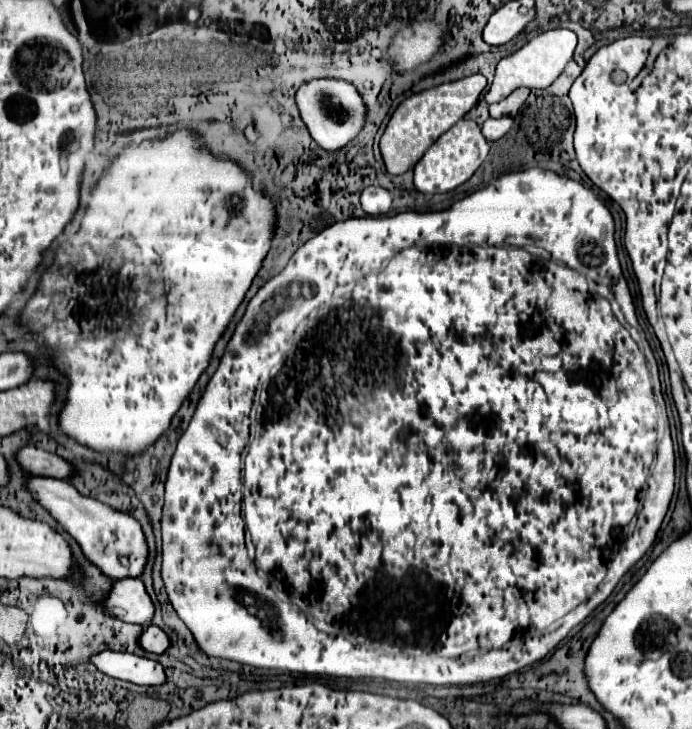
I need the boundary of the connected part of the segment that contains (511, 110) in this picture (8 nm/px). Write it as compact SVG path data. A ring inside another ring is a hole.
M520 87L512 95L502 99L500 103L490 105L490 117L514 117L518 113L518 109L524 105L528 93L530 93L528 87Z

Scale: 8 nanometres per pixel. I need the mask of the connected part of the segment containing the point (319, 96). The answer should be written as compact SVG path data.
M314 79L304 83L296 93L296 105L312 139L326 151L338 151L342 145L354 139L356 133L362 131L366 121L366 107L356 87L340 79Z

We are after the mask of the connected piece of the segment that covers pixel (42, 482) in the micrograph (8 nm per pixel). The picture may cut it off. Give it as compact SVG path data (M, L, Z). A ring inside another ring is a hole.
M30 477L28 489L36 495L36 501L52 513L52 517L80 543L84 555L114 579L136 579L144 573L148 559L148 543L142 525L124 511L116 511L96 499L80 495L68 481L52 477Z

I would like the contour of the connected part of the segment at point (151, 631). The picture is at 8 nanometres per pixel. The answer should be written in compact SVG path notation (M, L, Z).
M150 625L148 629L144 629L142 637L140 637L140 645L144 651L150 651L150 653L156 653L156 655L162 655L168 651L170 647L170 637L156 625Z

